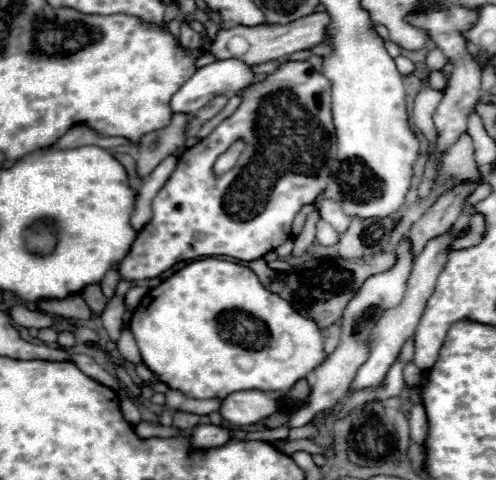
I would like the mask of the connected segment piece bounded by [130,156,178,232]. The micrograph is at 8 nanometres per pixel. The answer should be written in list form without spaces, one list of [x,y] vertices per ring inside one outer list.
[[[168,156],[142,184],[142,188],[136,194],[136,204],[134,204],[134,212],[130,218],[130,224],[136,232],[140,232],[152,218],[152,200],[156,198],[156,194],[160,192],[160,188],[164,186],[164,182],[168,182],[168,178],[172,176],[174,168],[176,168],[176,158]]]

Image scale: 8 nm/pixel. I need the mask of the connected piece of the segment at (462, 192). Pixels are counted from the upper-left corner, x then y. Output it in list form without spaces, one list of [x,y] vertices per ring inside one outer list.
[[[456,182],[426,210],[426,214],[410,228],[410,242],[414,254],[420,254],[420,250],[424,250],[424,246],[432,238],[444,234],[458,222],[466,198],[476,190],[478,184],[480,182]]]

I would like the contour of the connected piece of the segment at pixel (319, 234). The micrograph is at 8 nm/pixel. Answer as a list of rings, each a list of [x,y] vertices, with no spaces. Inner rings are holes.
[[[318,220],[316,224],[316,240],[322,246],[334,246],[338,242],[338,232],[324,220]]]

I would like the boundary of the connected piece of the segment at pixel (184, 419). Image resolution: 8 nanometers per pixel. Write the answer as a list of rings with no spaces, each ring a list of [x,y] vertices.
[[[174,412],[174,426],[180,428],[180,430],[188,430],[188,428],[194,428],[198,424],[200,416],[198,414],[188,414],[188,412]]]

